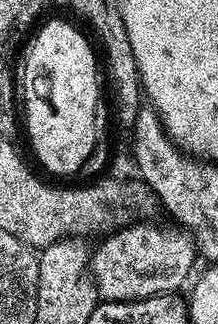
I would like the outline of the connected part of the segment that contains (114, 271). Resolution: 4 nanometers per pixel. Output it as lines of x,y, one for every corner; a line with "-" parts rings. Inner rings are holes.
127,226
105,239
89,258
98,297
108,302
136,302
158,294
179,292
183,281
192,277
191,269
197,259
196,239
183,230
175,226

